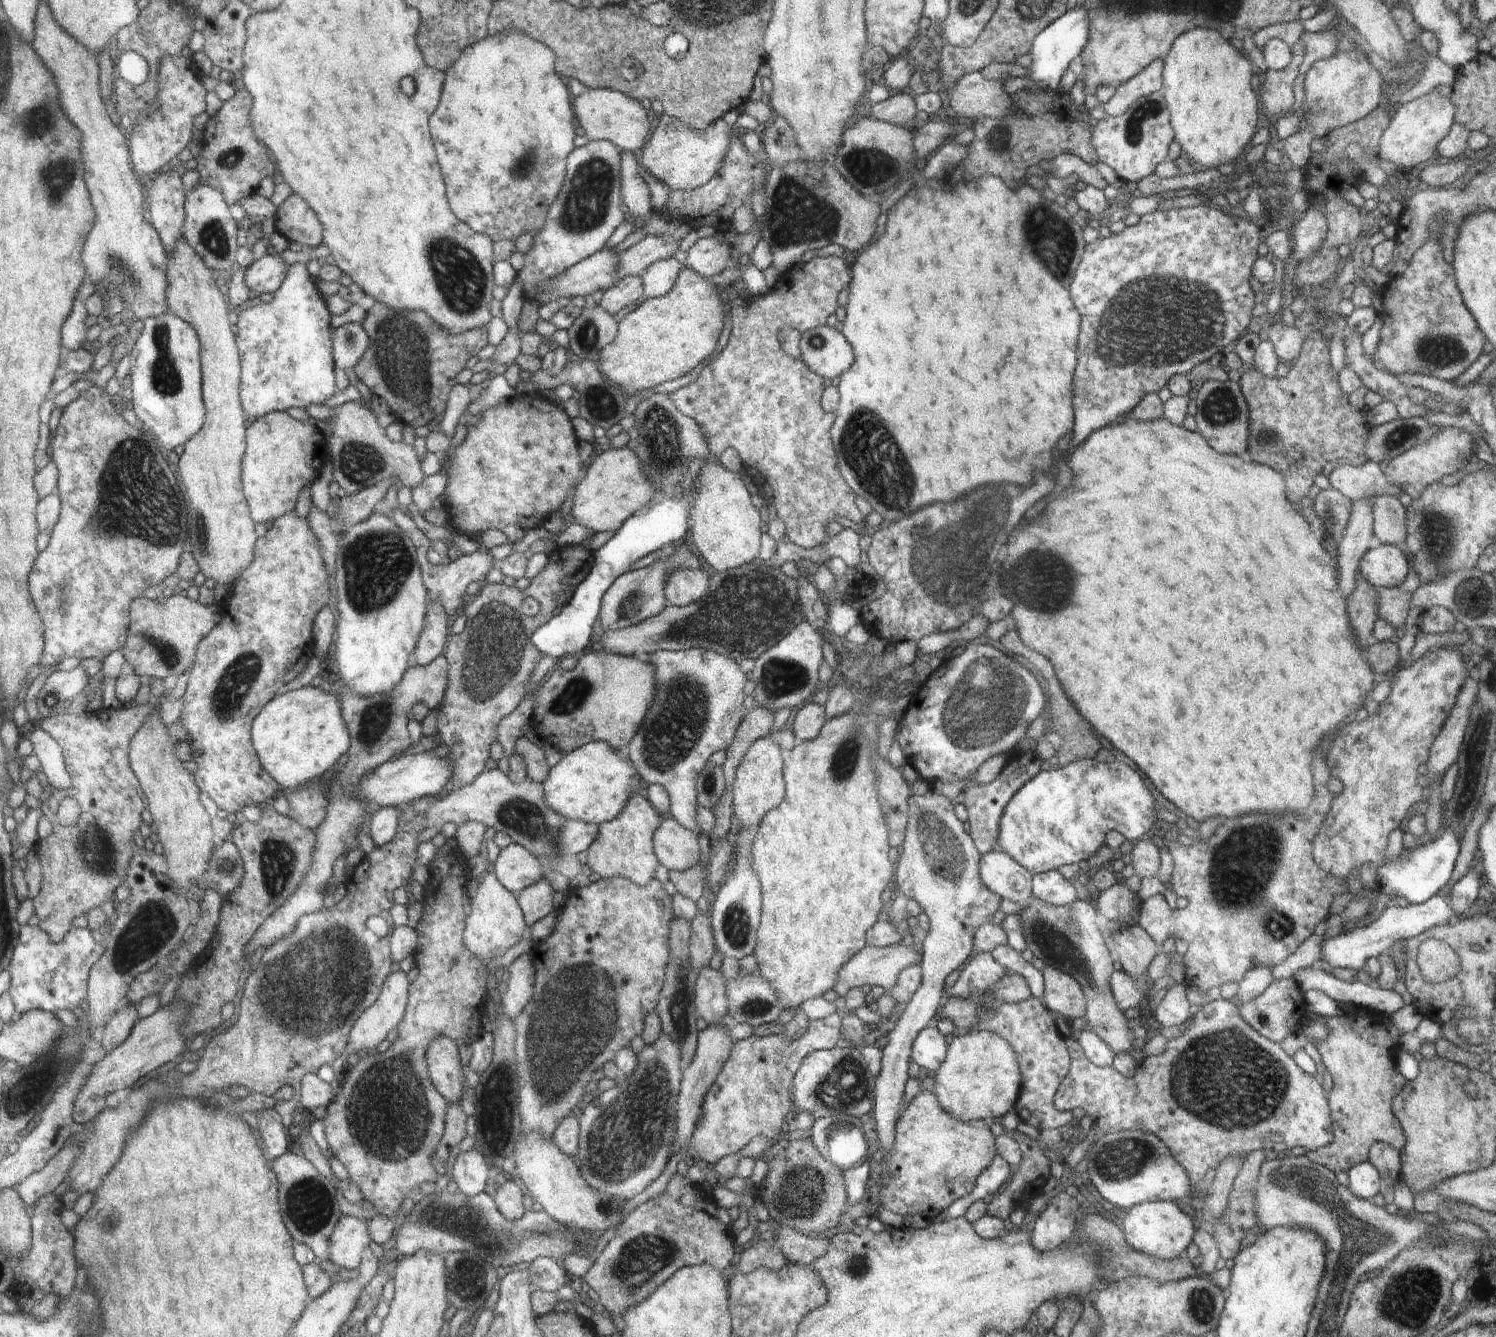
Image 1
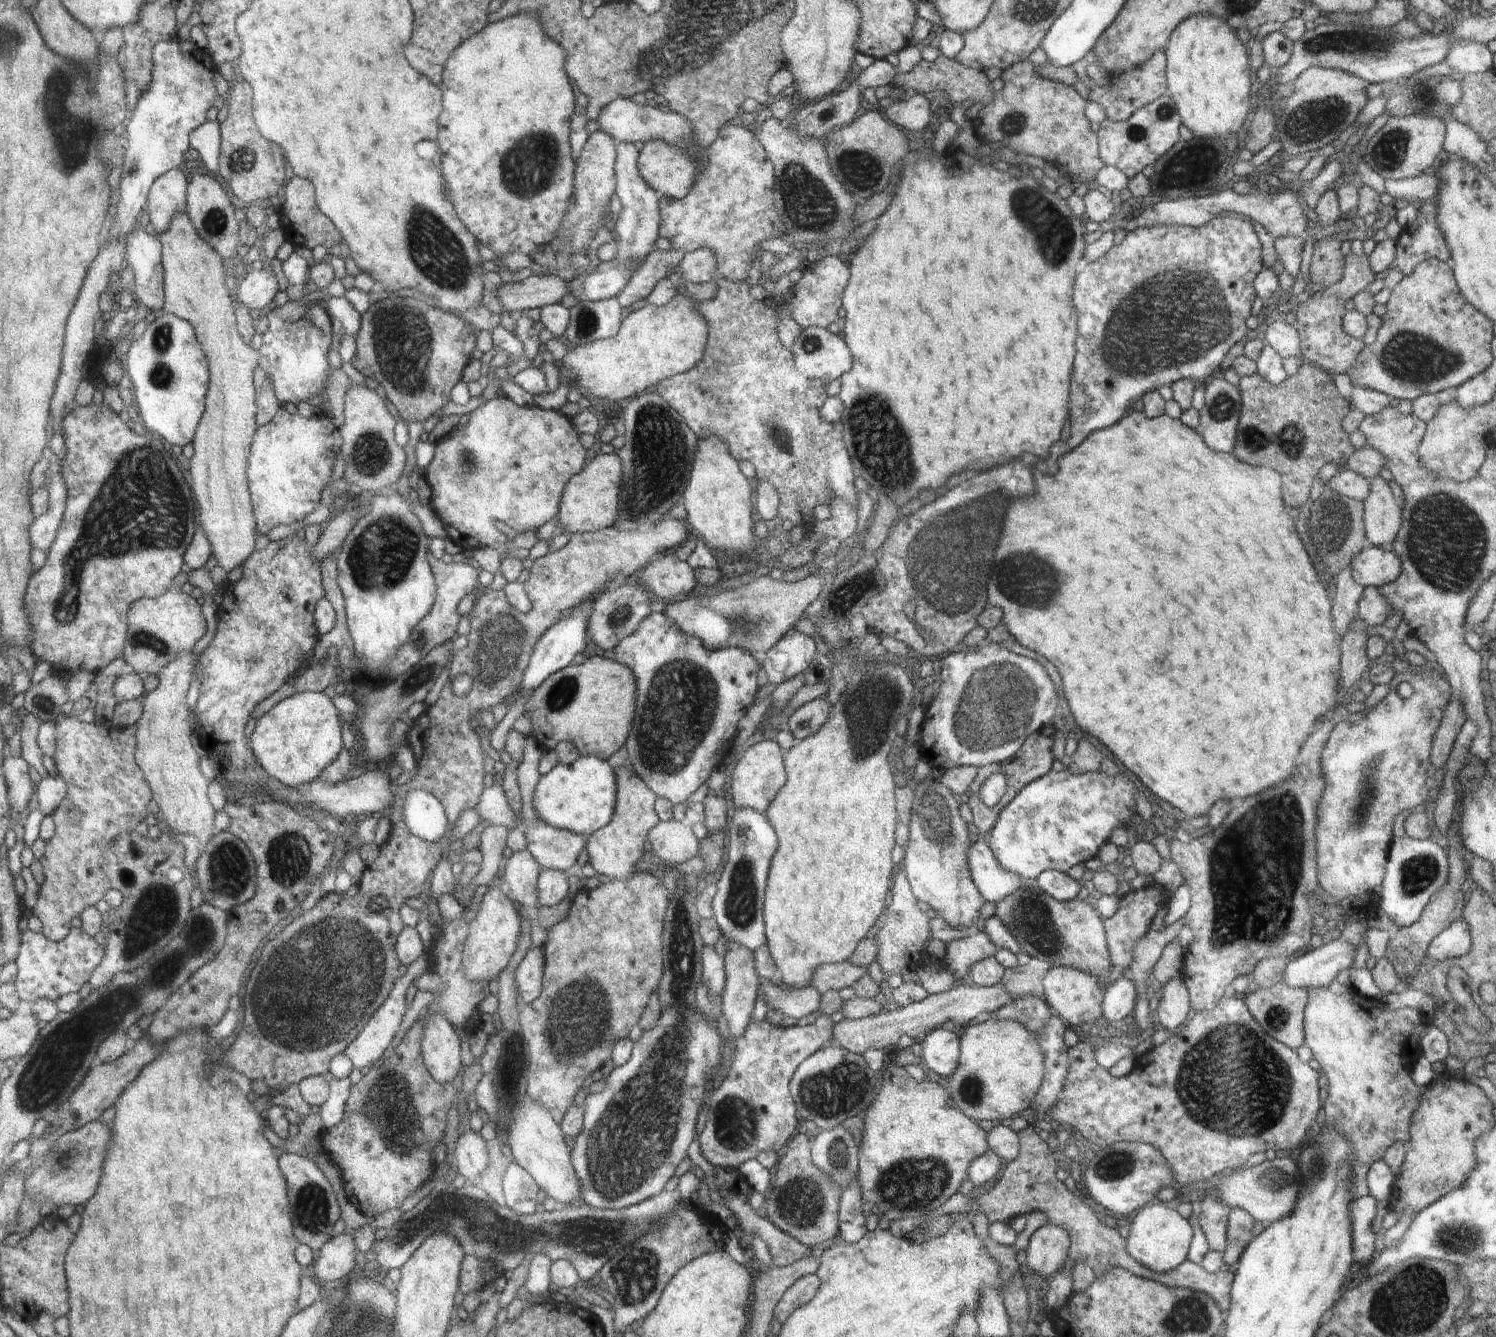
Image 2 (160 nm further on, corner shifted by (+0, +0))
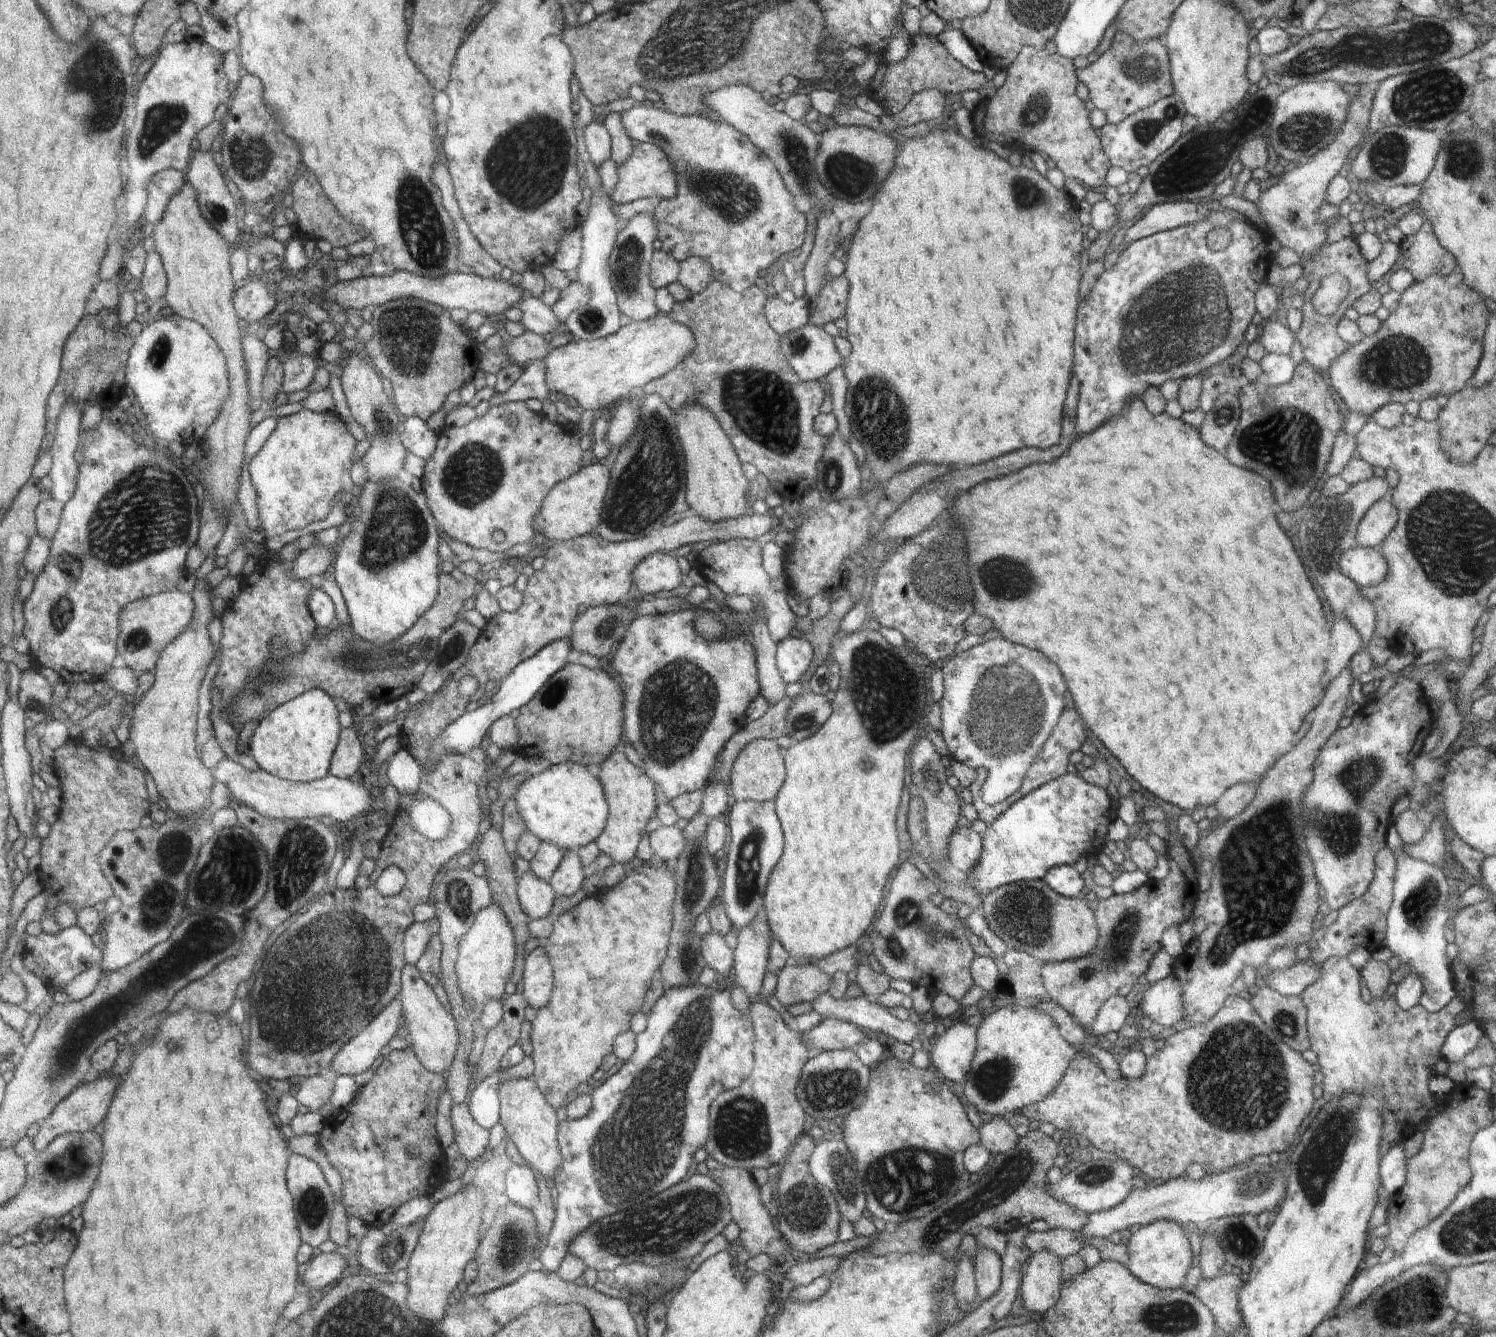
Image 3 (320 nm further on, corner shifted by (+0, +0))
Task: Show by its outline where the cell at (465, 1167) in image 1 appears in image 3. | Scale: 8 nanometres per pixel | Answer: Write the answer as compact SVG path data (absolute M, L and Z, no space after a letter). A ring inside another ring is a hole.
M467 1103L454 1104L451 1110L450 1122L454 1133L454 1141L460 1154L466 1161L473 1161L487 1150L490 1133L473 1119Z

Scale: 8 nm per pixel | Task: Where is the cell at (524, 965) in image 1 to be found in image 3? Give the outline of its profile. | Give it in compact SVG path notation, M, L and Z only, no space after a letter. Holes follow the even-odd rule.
M544 946L536 947L526 954L523 982L517 989L528 1004L536 1009L546 1007L550 1002L554 990L554 966Z

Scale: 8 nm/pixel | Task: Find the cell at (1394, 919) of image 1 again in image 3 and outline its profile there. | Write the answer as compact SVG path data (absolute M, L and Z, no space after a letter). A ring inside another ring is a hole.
M1310 959L1300 960L1290 968L1271 971L1265 979L1260 978L1258 982L1278 994L1299 997L1307 986L1319 979L1320 969L1321 966Z

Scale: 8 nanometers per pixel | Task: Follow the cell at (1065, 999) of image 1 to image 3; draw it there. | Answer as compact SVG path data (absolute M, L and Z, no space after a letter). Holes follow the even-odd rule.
M1169 820L1167 825L1169 836L1166 840L1166 858L1170 866L1169 873L1162 880L1146 881L1134 892L1099 899L1094 911L1099 938L1091 953L1079 959L1043 963L1041 979L1050 997L1071 1014L1080 1026L1094 1026L1107 998L1116 995L1129 998L1138 976L1148 970L1155 954L1163 948L1162 934L1172 926L1180 926L1193 914L1195 900L1200 892L1195 863L1178 836L1176 822Z

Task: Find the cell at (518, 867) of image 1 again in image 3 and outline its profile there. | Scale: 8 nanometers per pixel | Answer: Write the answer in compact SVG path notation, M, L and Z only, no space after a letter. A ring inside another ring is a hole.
M531 870L518 878L517 895L522 910L532 920L546 918L552 910L553 888Z

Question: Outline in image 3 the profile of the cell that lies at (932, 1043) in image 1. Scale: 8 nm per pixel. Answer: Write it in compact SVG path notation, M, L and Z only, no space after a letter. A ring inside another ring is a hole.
M955 1021L944 1034L933 1036L931 1066L952 1082L964 1082L977 1051L978 1027Z

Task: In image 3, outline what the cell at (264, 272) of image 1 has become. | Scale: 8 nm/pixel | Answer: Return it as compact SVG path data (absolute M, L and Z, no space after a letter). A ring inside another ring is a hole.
M259 274L258 281L248 282L236 291L235 308L247 324L262 319L276 304L274 297L262 286L262 279Z

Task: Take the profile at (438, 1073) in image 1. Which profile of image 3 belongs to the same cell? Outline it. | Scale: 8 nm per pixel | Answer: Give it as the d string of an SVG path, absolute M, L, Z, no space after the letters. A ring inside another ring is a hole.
M408 963L402 972L402 990L399 992L403 1000L406 1015L405 1024L408 1029L408 1041L414 1048L416 1056L430 1072L442 1075L442 1072L452 1064L458 1048L458 1030L454 1018L446 1012L446 1008L436 998L434 990L422 978L416 965Z

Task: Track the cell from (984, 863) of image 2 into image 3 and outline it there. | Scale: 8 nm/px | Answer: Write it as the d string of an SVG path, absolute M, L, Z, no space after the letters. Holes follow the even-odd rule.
M960 828L960 832L956 832L956 836L952 836L952 852L948 852L946 857L954 867L957 867L964 874L971 873L974 867L979 866L979 860L983 854L982 835L972 832L970 828Z

